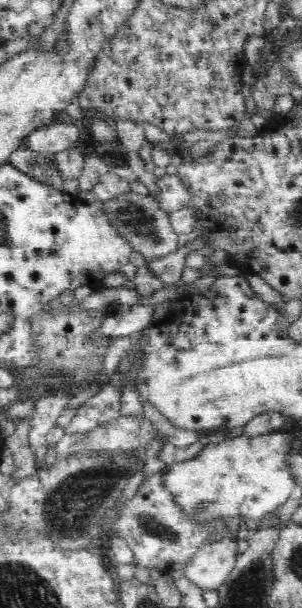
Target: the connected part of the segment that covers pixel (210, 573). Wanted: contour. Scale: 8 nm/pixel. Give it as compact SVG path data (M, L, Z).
M223 538L218 542L208 543L201 550L197 550L191 561L184 567L184 576L202 590L217 590L229 577L237 555L237 541L233 542L231 538Z

